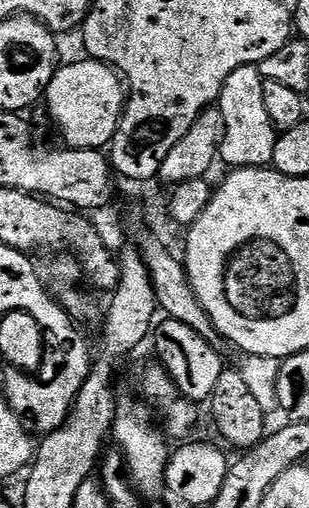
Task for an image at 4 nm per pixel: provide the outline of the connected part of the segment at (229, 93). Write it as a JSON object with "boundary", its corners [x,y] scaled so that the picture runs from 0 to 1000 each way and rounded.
{"boundary":[[[796,128],[754,140],[709,181],[702,213],[715,219],[715,234],[728,234],[728,250],[709,281],[706,315],[725,317],[748,333],[848,333],[877,325],[896,256],[858,219],[851,163],[835,130]]]}

